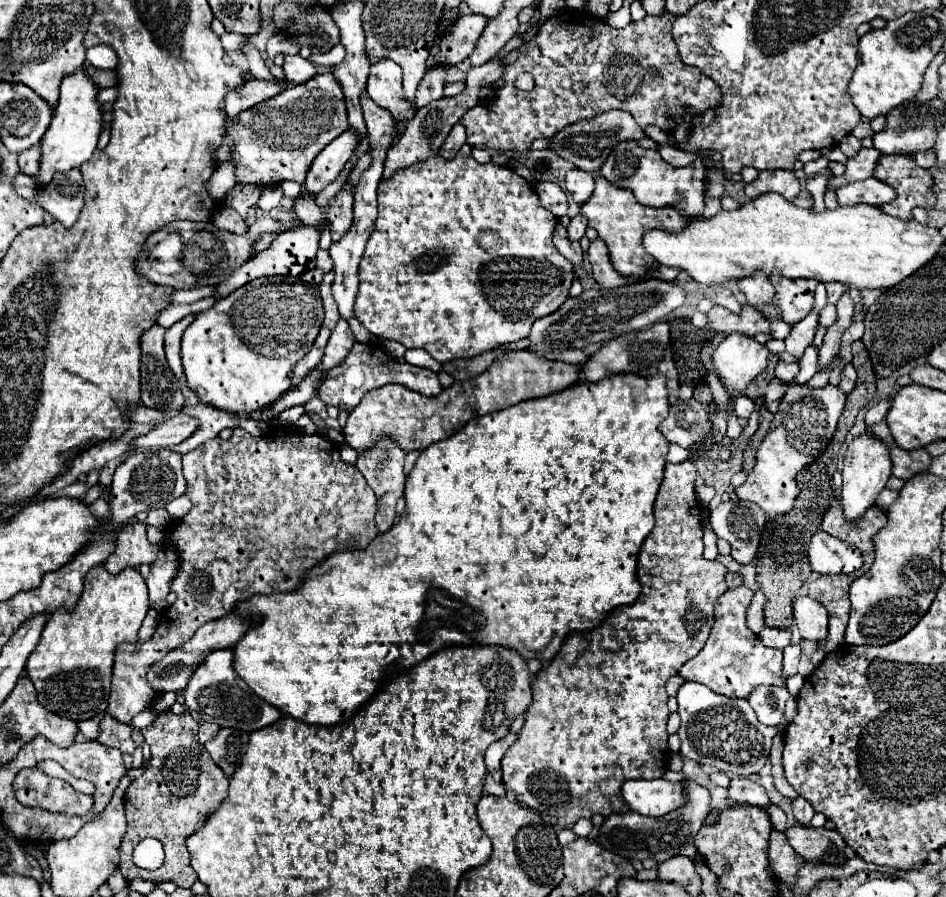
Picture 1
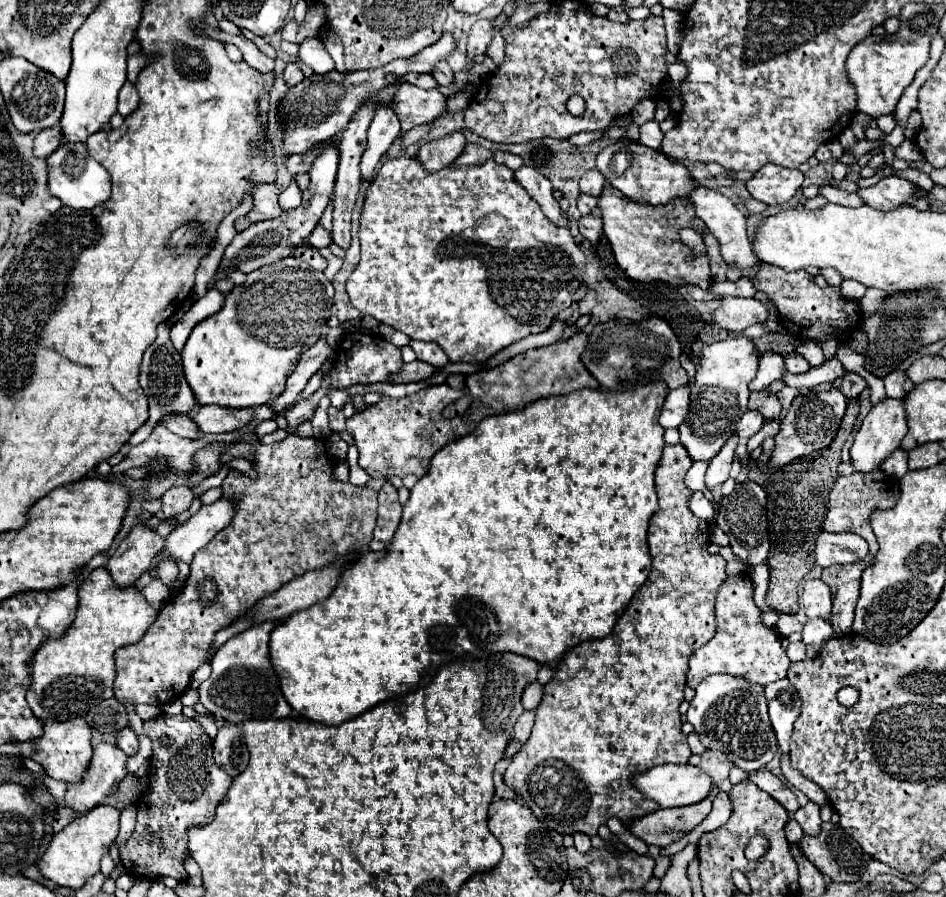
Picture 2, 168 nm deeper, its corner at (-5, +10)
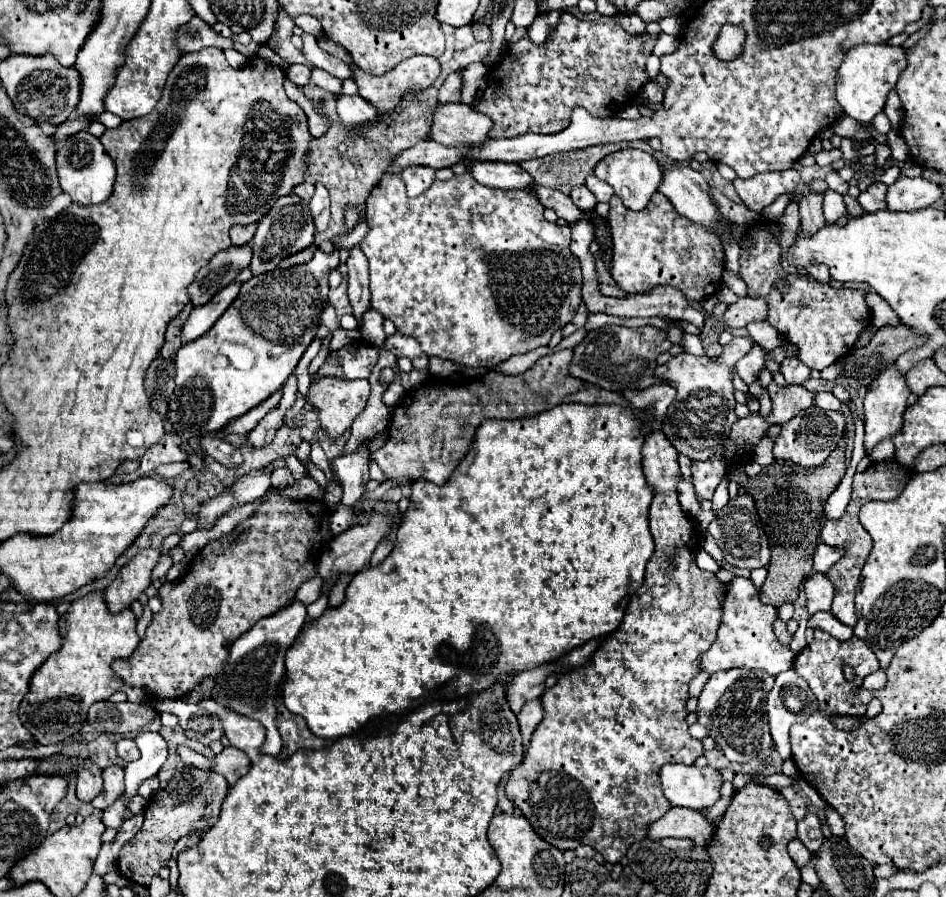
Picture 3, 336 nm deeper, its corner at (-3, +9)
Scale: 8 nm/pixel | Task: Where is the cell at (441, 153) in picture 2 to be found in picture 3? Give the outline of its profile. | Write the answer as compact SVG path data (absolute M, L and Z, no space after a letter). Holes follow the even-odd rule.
M409 165L407 169L403 169L401 179L407 185L407 195L417 197L425 189L429 189L431 183L435 181L435 169L421 167L421 165Z

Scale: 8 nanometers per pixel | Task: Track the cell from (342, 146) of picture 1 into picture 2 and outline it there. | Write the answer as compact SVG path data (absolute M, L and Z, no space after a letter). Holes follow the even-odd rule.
M327 146L321 156L313 162L313 168L311 168L311 184L309 184L309 190L303 192L303 202L299 208L295 210L289 210L289 212L283 212L277 220L265 220L261 224L253 224L249 226L247 230L239 232L233 242L225 248L225 254L223 254L223 260L215 272L215 276L209 280L209 288L215 286L215 282L227 278L231 272L235 270L241 270L241 272L253 272L253 270L259 270L261 266L267 266L267 264L275 264L287 256L291 256L291 252L303 244L305 238L309 238L309 234L313 232L313 228L317 226L325 206L329 204L331 200L331 194L333 194L333 188L335 188L335 174L337 174L337 164L339 164L339 150L333 148L333 146Z

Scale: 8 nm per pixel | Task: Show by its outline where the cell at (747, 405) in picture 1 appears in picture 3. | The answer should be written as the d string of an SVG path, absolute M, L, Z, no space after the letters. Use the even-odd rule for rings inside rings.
M753 345L753 349L737 363L737 375L747 385L751 385L759 377L759 373L765 369L767 359L773 359L773 361L781 363L785 359L785 351L781 347L777 347L773 351L765 351L759 345Z

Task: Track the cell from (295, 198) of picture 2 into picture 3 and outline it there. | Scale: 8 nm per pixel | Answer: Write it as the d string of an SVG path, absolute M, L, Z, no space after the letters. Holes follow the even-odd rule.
M295 193L281 197L279 201L275 201L275 205L269 209L269 213L259 221L257 233L251 241L251 243L257 243L255 257L249 265L251 273L261 275L261 273L277 269L277 265L283 257L309 247L313 243L313 237L315 237L315 225L313 225L313 217L309 213L307 203L301 201Z

